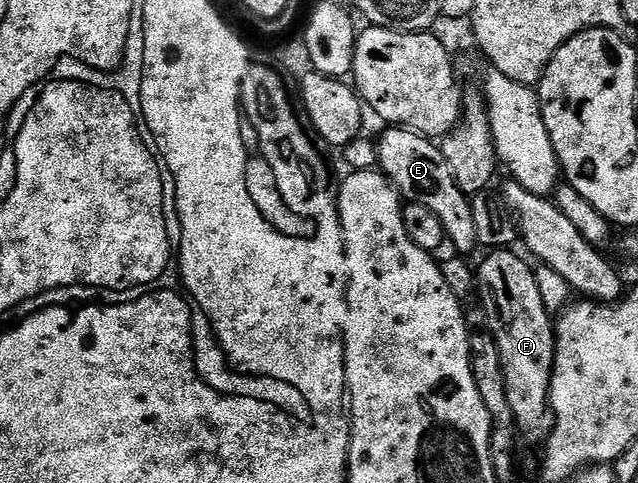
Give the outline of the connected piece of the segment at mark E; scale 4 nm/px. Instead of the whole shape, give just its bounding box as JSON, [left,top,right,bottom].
[377,126,479,254]

